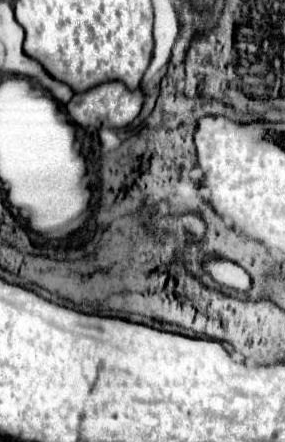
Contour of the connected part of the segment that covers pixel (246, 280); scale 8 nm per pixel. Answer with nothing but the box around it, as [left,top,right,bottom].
[204,258,250,290]

